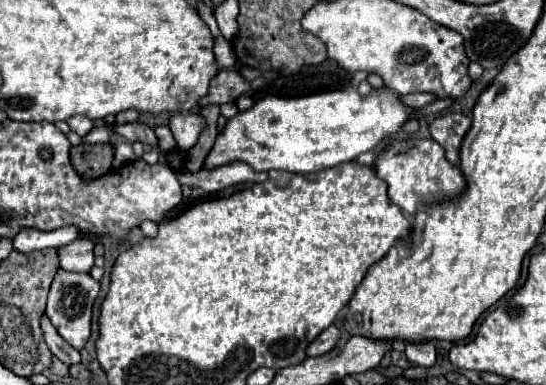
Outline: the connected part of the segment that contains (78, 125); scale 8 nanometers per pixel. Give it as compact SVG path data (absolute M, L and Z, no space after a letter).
M72 116L72 118L68 118L68 126L70 126L70 130L76 132L78 136L84 136L84 134L90 132L92 122L90 122L88 118L82 118L82 116Z

